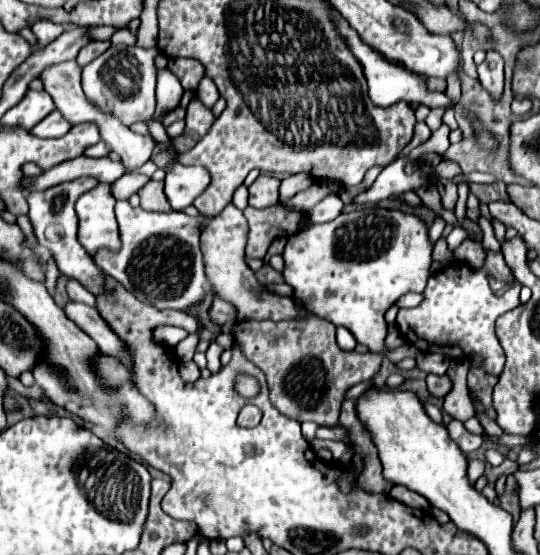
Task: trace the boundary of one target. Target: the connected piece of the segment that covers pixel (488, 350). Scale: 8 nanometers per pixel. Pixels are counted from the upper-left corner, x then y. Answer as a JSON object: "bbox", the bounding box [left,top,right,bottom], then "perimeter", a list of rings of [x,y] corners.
{"bbox":[396,253,520,375],"perimeter":[[[486,253],[486,263],[482,269],[472,269],[470,265],[462,263],[456,267],[456,271],[440,271],[430,277],[426,289],[424,289],[424,301],[414,309],[400,309],[396,317],[396,325],[404,339],[408,343],[418,343],[420,339],[426,339],[430,345],[460,345],[464,351],[464,357],[480,353],[484,357],[484,369],[488,373],[500,375],[504,367],[504,351],[496,337],[496,319],[504,315],[506,311],[520,305],[518,293],[520,283],[514,281],[512,289],[504,295],[494,295],[488,287],[486,275],[494,275],[496,279],[512,279],[510,269],[504,263],[502,253]]]}

